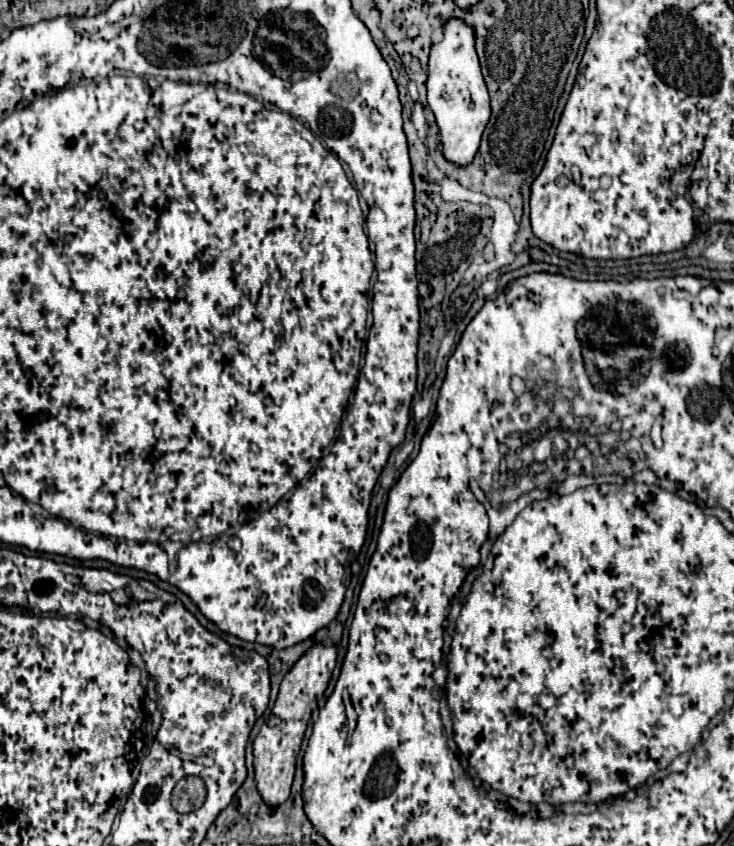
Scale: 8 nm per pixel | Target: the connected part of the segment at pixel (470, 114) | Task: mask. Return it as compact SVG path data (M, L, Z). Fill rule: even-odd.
M448 19L440 43L432 43L428 61L428 105L442 135L444 157L456 165L468 165L480 145L482 131L490 119L490 97L476 55L476 31L462 19Z

